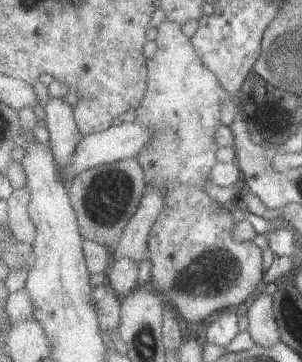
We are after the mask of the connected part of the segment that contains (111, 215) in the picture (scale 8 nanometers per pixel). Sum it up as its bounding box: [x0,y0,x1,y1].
[69,157,148,243]

